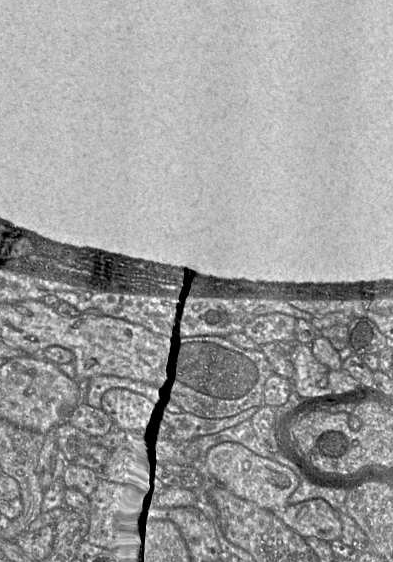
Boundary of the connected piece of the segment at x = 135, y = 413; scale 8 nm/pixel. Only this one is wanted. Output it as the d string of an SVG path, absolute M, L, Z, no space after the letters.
M125 388L106 391L101 406L112 418L115 428L121 430L142 430L158 416L155 401Z

